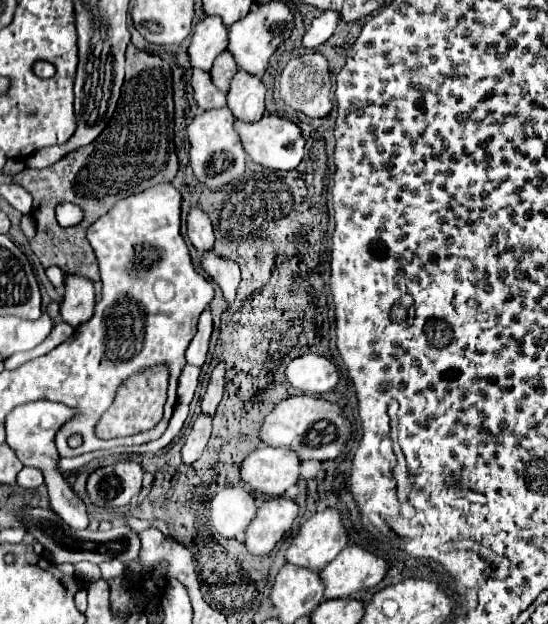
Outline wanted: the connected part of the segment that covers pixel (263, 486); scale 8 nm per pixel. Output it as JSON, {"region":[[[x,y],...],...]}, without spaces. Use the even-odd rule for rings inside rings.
{"region":[[[263,446],[251,452],[241,464],[243,482],[263,496],[281,496],[299,480],[299,456],[295,450]]]}

